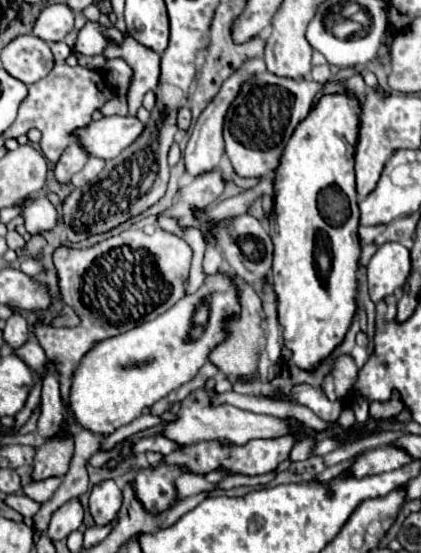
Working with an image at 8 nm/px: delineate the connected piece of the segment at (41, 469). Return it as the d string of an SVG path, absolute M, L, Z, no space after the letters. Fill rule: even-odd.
M72 435L62 439L48 439L40 445L34 457L34 469L30 479L44 481L48 477L62 477L68 471L70 459L74 453L74 439Z

